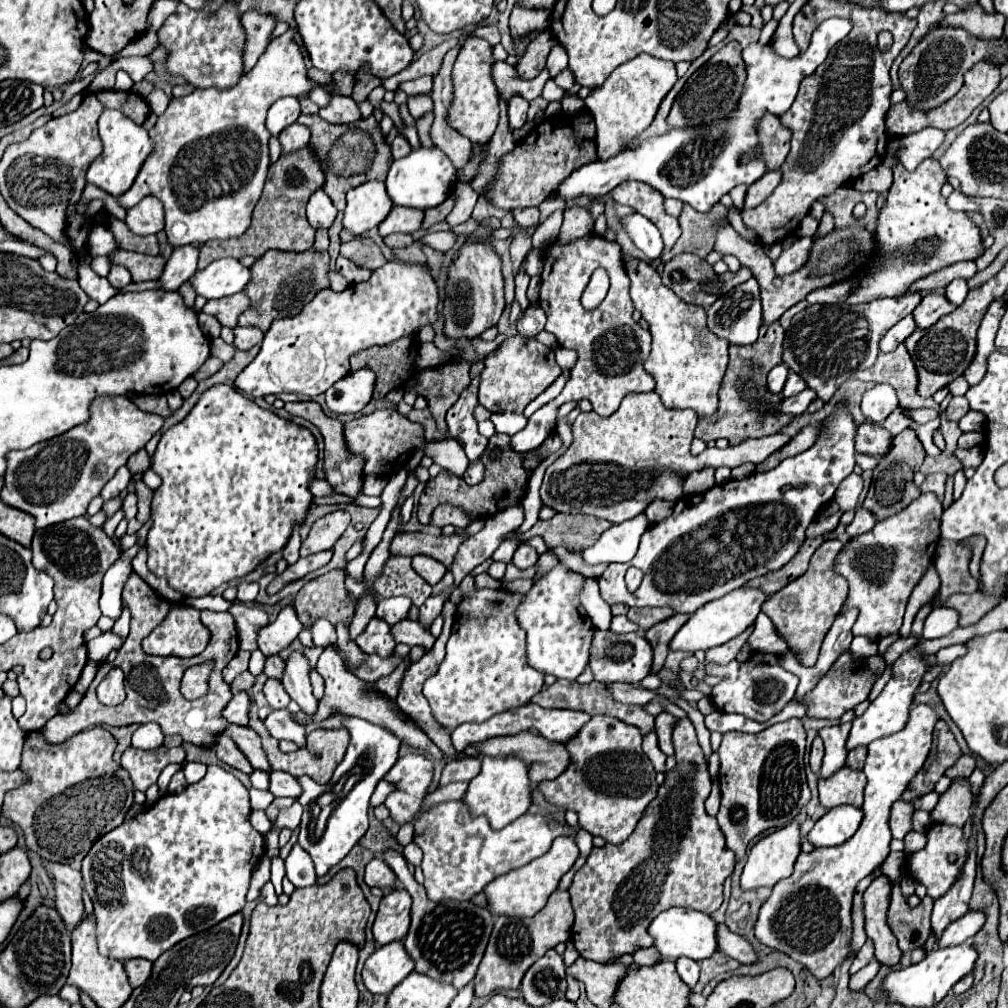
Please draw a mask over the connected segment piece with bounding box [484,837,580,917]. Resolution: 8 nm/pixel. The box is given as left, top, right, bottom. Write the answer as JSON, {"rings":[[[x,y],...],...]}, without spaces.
{"rings":[[[556,837],[552,843],[552,849],[546,855],[530,861],[528,865],[524,865],[520,869],[500,875],[484,889],[484,893],[488,897],[488,909],[494,915],[520,915],[520,917],[536,915],[546,905],[552,891],[556,891],[562,875],[572,869],[578,855],[580,853],[578,853],[576,841],[572,837]]]}

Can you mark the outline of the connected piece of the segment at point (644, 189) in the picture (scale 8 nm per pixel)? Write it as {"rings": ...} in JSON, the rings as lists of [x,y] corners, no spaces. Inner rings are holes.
{"rings":[[[626,181],[612,189],[612,197],[616,203],[632,207],[636,213],[648,217],[662,233],[666,249],[672,249],[676,239],[680,237],[680,225],[676,217],[670,217],[664,211],[664,197],[654,187],[640,181]]]}

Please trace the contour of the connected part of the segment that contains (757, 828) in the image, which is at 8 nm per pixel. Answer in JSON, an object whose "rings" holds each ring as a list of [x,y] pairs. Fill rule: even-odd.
{"rings":[[[800,719],[776,723],[756,735],[740,731],[724,733],[718,751],[722,801],[716,819],[726,837],[728,849],[732,849],[736,855],[736,861],[744,857],[748,843],[756,835],[770,827],[780,829],[788,825],[810,801],[810,789],[802,763],[804,745],[806,733]]]}

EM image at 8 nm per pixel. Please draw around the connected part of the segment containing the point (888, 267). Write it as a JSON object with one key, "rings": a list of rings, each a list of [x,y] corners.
{"rings":[[[928,157],[916,167],[916,171],[906,171],[902,165],[894,165],[892,173],[894,183],[878,217],[874,259],[858,269],[848,281],[812,291],[806,297],[810,305],[856,305],[884,297],[900,297],[918,277],[926,277],[926,273],[934,273],[958,261],[976,261],[984,253],[980,227],[968,217],[968,213],[948,209],[946,199],[940,195],[940,189],[946,183],[946,173],[938,161]]]}

